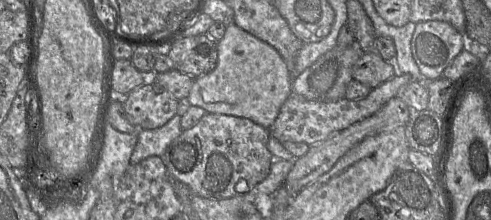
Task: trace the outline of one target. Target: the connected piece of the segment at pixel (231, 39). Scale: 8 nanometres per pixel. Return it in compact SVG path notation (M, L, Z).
M235 24L226 26L223 38L216 45L217 65L211 72L194 79L187 97L190 105L201 107L207 113L247 118L269 129L276 120L282 105L292 93L292 76L285 60L271 45Z

